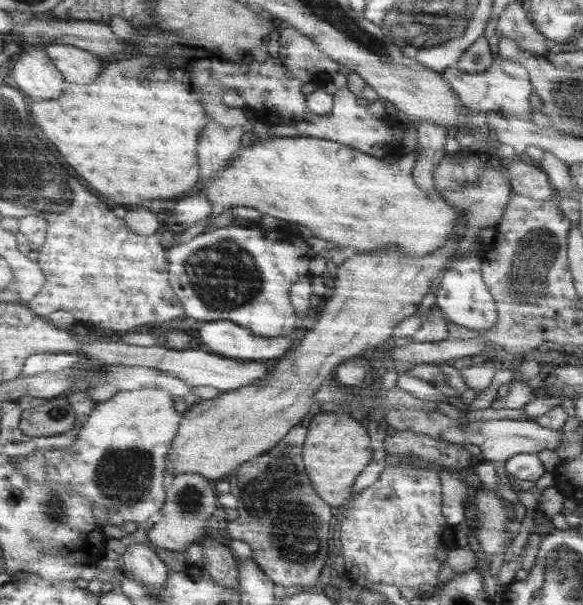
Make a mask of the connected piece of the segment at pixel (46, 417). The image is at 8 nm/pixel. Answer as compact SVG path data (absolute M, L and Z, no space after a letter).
M68 396L48 400L44 406L26 408L22 414L20 430L32 438L52 438L72 432L76 422L76 410L72 408Z

